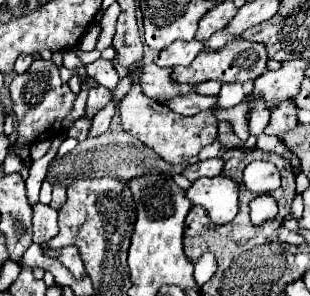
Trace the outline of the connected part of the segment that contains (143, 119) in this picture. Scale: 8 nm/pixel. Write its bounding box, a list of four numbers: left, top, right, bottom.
[119,84,217,164]

